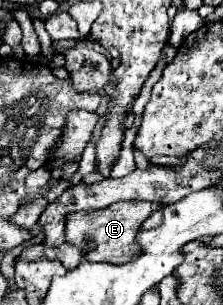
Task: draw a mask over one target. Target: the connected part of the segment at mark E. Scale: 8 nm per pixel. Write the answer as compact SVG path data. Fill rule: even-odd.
M123 201L123 203L115 203L111 207L99 209L99 211L79 211L79 213L71 213L67 215L67 223L65 223L65 243L73 243L79 249L83 247L83 243L87 243L87 239L95 241L95 249L91 249L85 259L87 261L103 261L103 263L127 263L133 259L133 255L139 255L141 249L135 243L135 235L141 227L141 223L159 207L159 203L141 203L141 201Z

